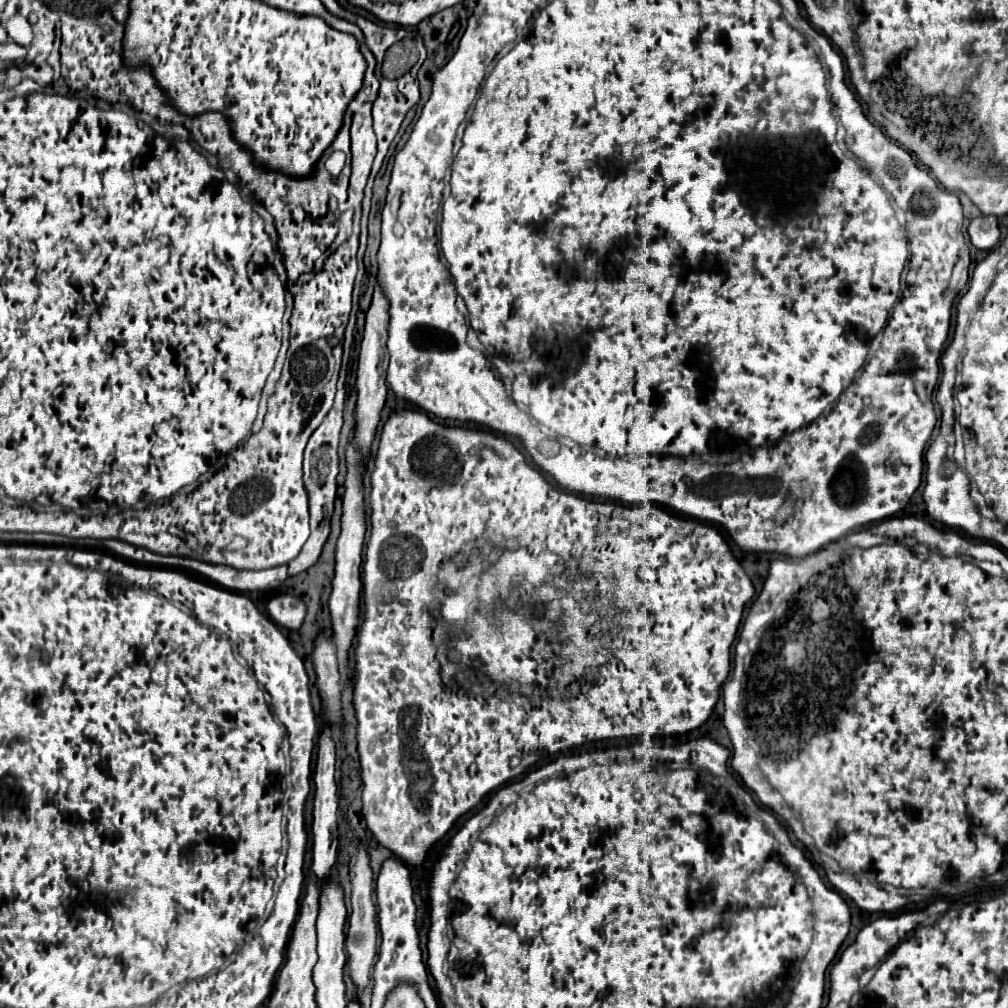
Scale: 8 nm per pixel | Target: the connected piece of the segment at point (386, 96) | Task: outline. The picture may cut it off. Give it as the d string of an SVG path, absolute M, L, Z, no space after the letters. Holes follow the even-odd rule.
M409 73L397 81L397 85L381 85L377 99L373 101L373 121L375 121L375 135L377 135L377 157L375 167L383 163L391 141L395 139L405 113L419 101L419 81ZM409 83L417 85L417 93L409 93Z

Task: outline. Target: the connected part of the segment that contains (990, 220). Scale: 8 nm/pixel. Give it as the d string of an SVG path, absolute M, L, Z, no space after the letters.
M979 215L975 219L971 219L969 223L969 239L977 249L993 249L999 243L999 225L997 225L997 217L987 217L987 215Z

